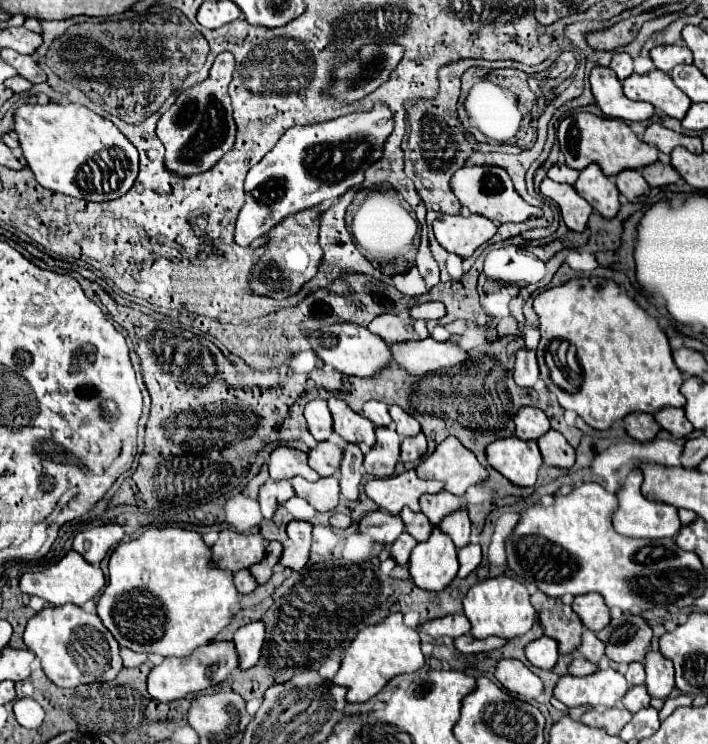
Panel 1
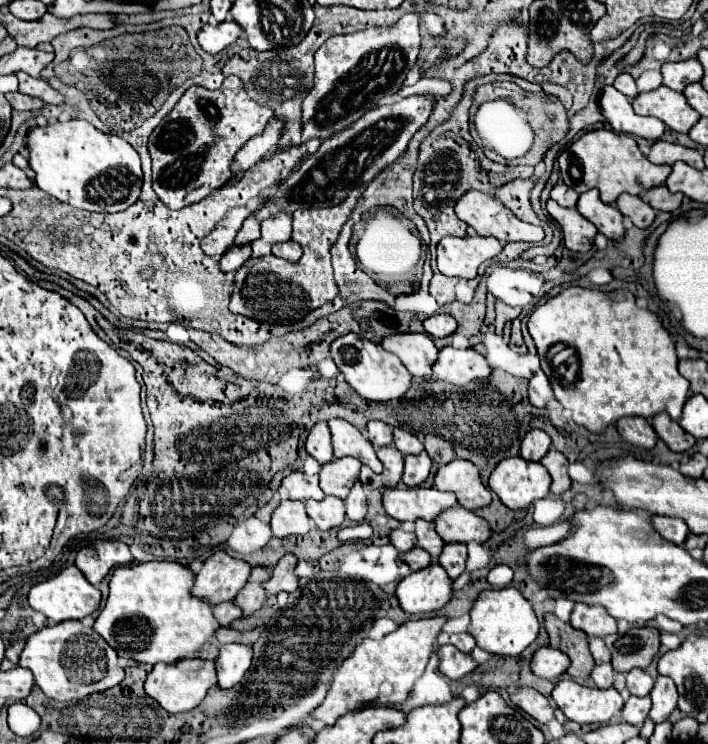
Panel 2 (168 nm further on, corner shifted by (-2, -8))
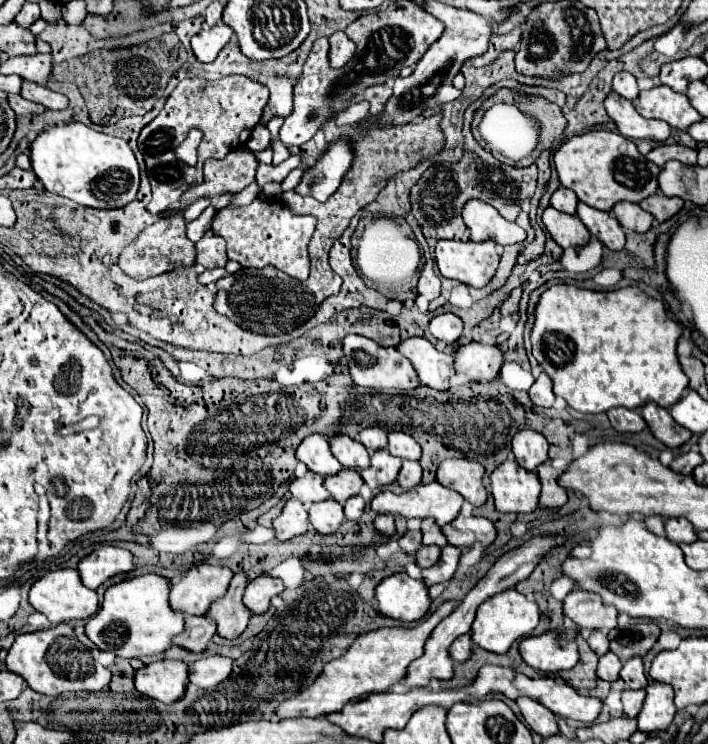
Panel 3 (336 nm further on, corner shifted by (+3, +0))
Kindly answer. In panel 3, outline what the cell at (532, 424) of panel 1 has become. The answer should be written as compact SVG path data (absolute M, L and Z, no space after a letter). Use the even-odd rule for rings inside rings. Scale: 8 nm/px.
M524 429L512 439L512 451L524 469L536 469L548 457L548 441L542 433Z

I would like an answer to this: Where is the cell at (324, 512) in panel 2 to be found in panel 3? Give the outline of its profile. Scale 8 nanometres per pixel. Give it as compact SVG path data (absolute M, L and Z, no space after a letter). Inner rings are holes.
M334 499L312 503L308 515L310 515L312 527L314 527L318 533L322 533L322 535L328 535L328 533L338 531L340 523L344 521L342 505L336 503Z

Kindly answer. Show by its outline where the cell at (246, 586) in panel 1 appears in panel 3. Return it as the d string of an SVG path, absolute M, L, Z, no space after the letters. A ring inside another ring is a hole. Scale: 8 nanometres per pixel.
M208 615L186 617L186 629L174 639L174 645L180 645L190 651L204 651L214 633L216 625L208 621Z

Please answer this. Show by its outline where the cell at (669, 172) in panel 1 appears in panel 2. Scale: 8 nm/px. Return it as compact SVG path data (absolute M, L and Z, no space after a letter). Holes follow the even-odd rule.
M665 185L657 187L657 189L651 189L649 193L645 193L645 197L641 197L645 203L649 203L655 211L675 211L681 207L681 193L669 193L669 189Z

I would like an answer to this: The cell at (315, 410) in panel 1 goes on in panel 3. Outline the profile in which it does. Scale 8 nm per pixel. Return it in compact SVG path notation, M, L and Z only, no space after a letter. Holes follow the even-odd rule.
M308 435L296 449L296 457L314 473L320 475L334 475L342 469L342 465L336 461L336 457L330 451L330 445L324 435Z

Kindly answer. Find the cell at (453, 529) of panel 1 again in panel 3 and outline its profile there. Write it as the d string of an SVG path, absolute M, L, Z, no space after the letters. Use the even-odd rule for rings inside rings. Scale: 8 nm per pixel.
M446 545L442 547L442 553L440 553L440 561L428 569L422 569L422 577L428 585L434 585L434 583L442 583L442 581L448 581L456 567L458 567L458 559L460 559L460 549L452 547L452 545Z

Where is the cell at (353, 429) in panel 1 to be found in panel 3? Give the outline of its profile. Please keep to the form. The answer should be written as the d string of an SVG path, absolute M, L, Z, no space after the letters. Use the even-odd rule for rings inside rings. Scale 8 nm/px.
M340 433L340 435L332 435L328 439L330 449L334 453L334 457L350 469L366 469L370 465L370 455L364 449L364 445L360 445L360 441Z

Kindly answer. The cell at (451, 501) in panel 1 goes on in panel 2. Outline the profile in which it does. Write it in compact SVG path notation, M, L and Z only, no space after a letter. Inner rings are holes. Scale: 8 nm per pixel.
M457 505L435 521L437 533L445 543L485 543L491 537L491 525L475 513Z

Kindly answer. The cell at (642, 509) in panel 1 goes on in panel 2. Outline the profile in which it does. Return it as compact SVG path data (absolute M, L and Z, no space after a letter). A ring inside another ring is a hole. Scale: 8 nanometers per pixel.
M653 517L653 527L671 543L675 545L683 545L687 535L689 535L689 527L685 525L685 521L681 519L669 519L669 517Z

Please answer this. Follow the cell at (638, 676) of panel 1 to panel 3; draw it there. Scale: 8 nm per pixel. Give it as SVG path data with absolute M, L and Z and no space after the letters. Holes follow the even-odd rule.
M632 657L624 663L622 671L620 671L620 677L624 679L626 687L628 689L644 689L648 685L648 679L644 675L644 669L642 669L642 659L640 657Z

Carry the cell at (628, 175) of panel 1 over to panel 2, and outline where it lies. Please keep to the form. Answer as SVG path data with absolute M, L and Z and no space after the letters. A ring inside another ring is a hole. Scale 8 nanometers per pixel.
M623 193L617 199L617 209L621 211L621 215L629 217L631 223L639 229L647 229L655 219L653 209L649 209L649 205L645 205L645 201L641 201L639 197L633 197L629 193Z

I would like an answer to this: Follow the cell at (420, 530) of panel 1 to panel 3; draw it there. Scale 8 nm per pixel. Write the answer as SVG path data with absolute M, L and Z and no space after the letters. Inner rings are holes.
M422 519L422 543L424 545L438 545L438 547L444 547L448 541L446 537L440 533L440 527L436 525L436 521L432 519Z

